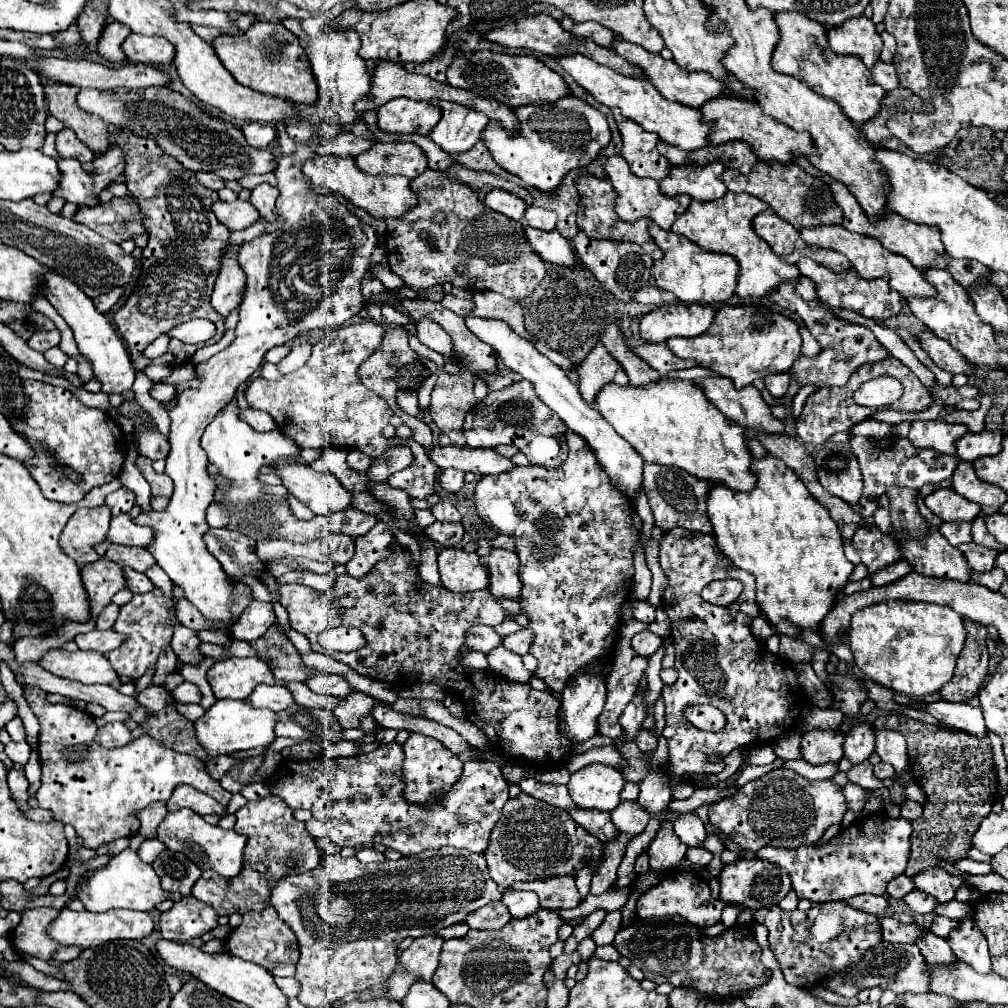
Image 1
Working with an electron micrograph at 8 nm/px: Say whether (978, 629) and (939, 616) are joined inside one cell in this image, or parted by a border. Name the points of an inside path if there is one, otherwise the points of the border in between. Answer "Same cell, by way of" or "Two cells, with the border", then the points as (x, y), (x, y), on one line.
Two cells, with the border (940, 692), (940, 689), (954, 676), (956, 661), (959, 659), (960, 651), (962, 651), (966, 640), (963, 618)

